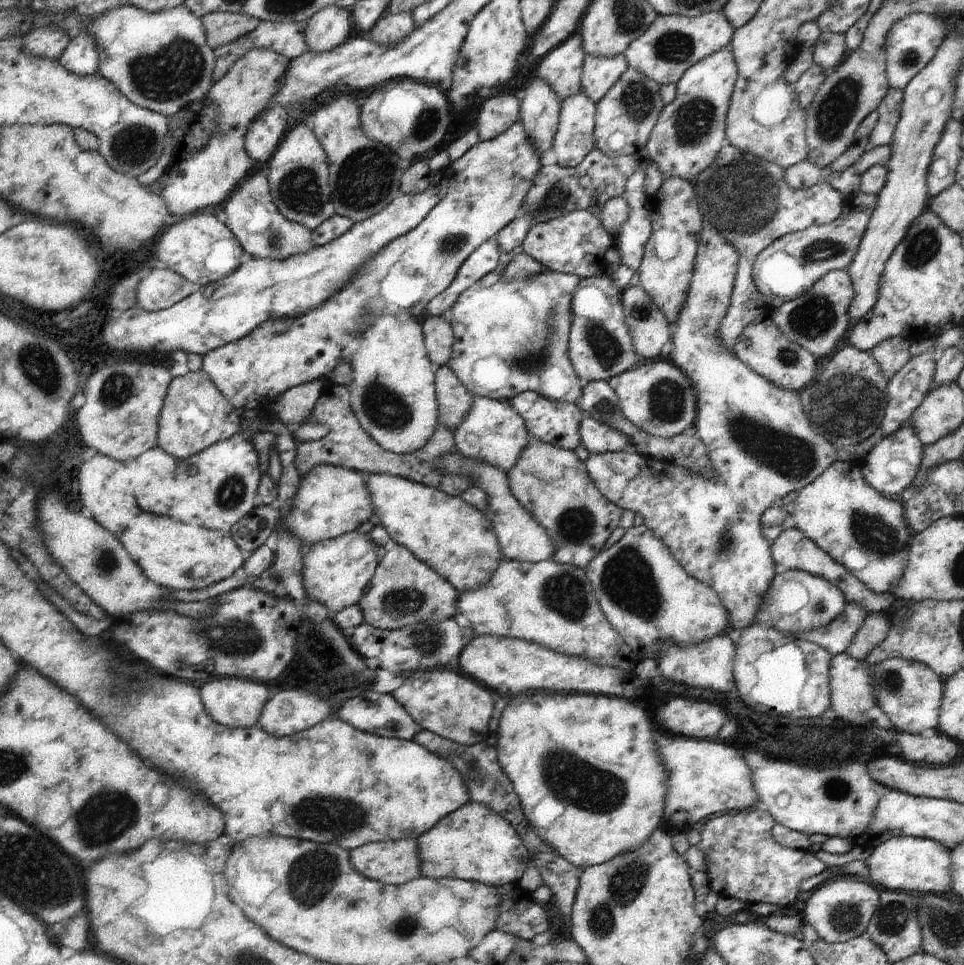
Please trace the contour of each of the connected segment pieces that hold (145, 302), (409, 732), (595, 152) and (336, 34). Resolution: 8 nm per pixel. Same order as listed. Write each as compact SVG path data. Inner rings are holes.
M154 268L140 280L136 288L136 306L147 311L167 309L200 287L201 285L186 280L170 268Z
M374 690L350 698L335 715L362 732L390 739L413 740L414 736L422 729L392 694L378 693Z
M596 148L592 149L576 168L560 166L558 163L542 165L538 174L532 178L532 188L522 200L518 216L530 214L533 225L544 224L548 220L562 218L570 212L579 210L587 210L590 214L599 216L608 200L622 196L628 178L638 170L638 167L638 157L626 155L610 158Z
M326 6L307 22L305 41L310 52L330 52L344 44L350 34L350 10Z

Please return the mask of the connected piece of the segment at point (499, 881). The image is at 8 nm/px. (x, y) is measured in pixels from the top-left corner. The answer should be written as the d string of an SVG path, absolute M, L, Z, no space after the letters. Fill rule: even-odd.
M468 802L458 810L448 814L417 838L420 857L420 874L432 879L462 879L470 882L482 882L488 886L501 887L505 884L519 882L526 868L531 866L532 855L524 846L516 829L502 816L492 812L488 806L478 802Z

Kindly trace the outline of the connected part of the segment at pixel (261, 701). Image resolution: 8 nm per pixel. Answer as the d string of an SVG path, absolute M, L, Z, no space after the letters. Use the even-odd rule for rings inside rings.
M217 677L199 688L202 704L211 719L226 728L252 728L271 697L264 683L239 677Z

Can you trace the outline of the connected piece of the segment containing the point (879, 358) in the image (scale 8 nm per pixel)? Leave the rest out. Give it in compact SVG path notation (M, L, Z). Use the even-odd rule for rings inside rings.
M896 337L880 342L876 348L870 351L872 358L880 364L884 378L890 382L898 370L904 368L904 364L911 359L909 348L912 341L904 337Z

